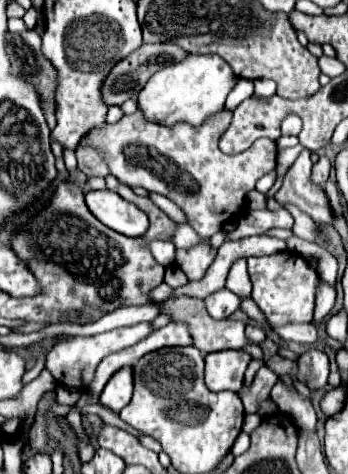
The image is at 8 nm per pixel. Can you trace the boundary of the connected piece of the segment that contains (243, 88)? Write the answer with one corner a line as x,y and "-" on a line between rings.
240,78
240,80
238,80
238,84
234,86
234,90
230,92
228,100
226,100
226,108
228,108
228,110
234,110
242,100
250,98
252,94
254,94
254,84
252,84
250,80

